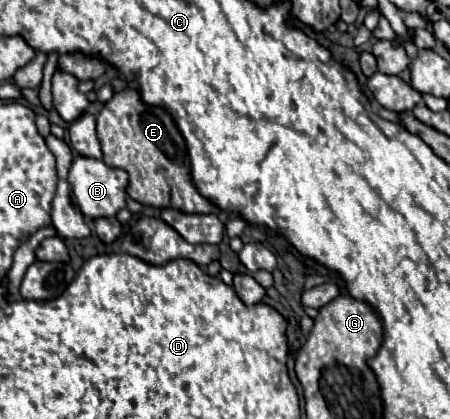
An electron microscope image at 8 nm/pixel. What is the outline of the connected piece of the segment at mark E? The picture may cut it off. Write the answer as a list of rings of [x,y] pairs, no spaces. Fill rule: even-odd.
[[[128,87],[114,93],[114,97],[102,107],[96,119],[96,129],[104,163],[120,167],[130,175],[128,195],[134,201],[158,209],[180,209],[182,213],[220,213],[220,209],[204,199],[192,183],[186,141],[176,123],[164,109],[144,103],[138,89]]]

